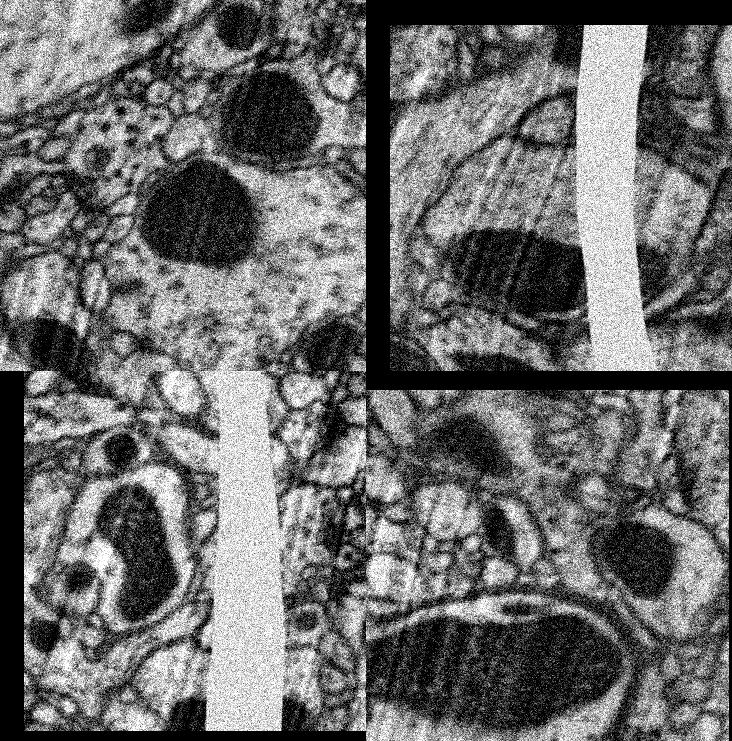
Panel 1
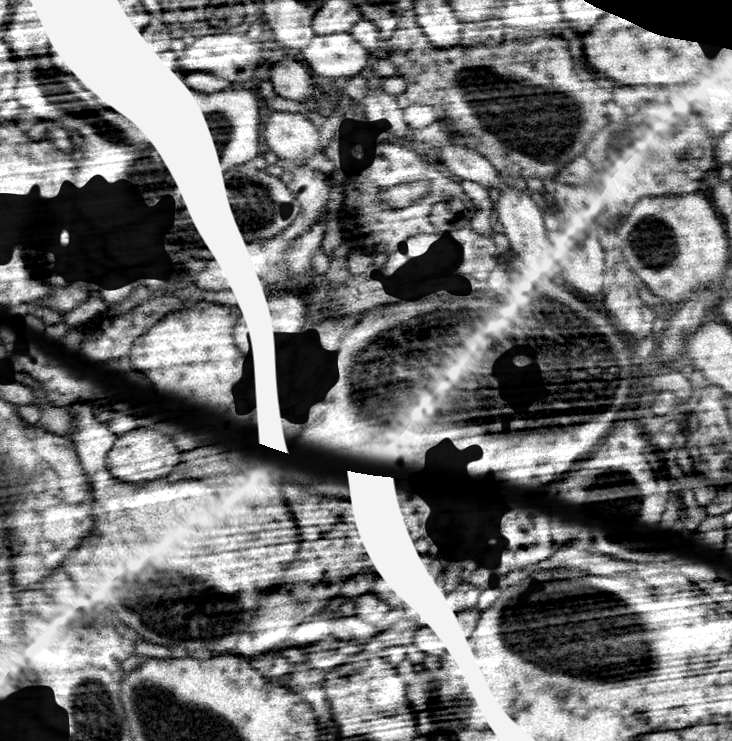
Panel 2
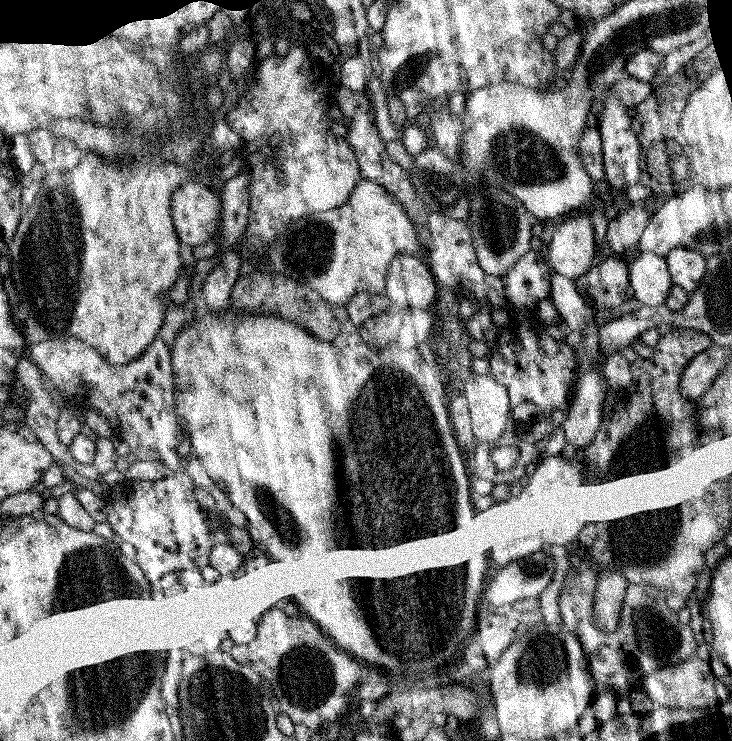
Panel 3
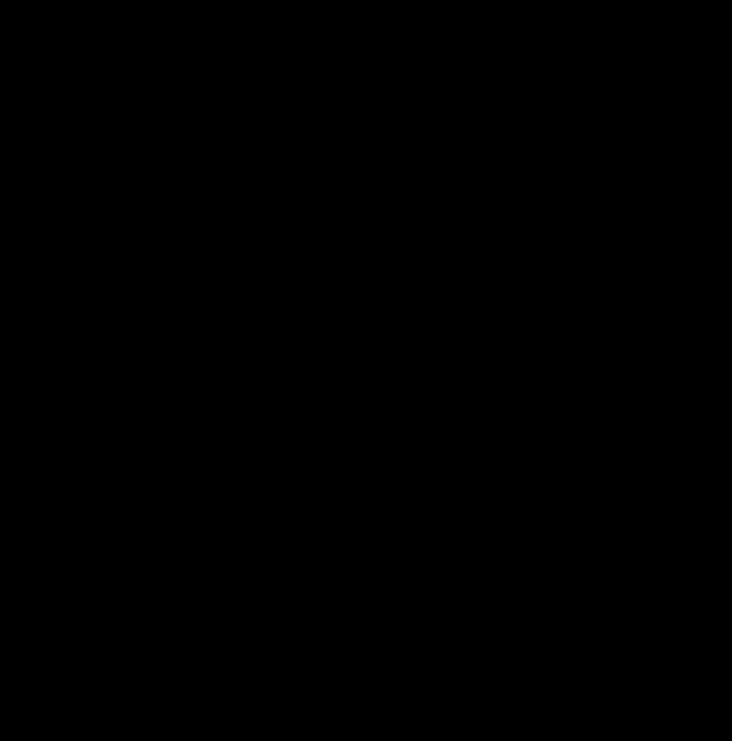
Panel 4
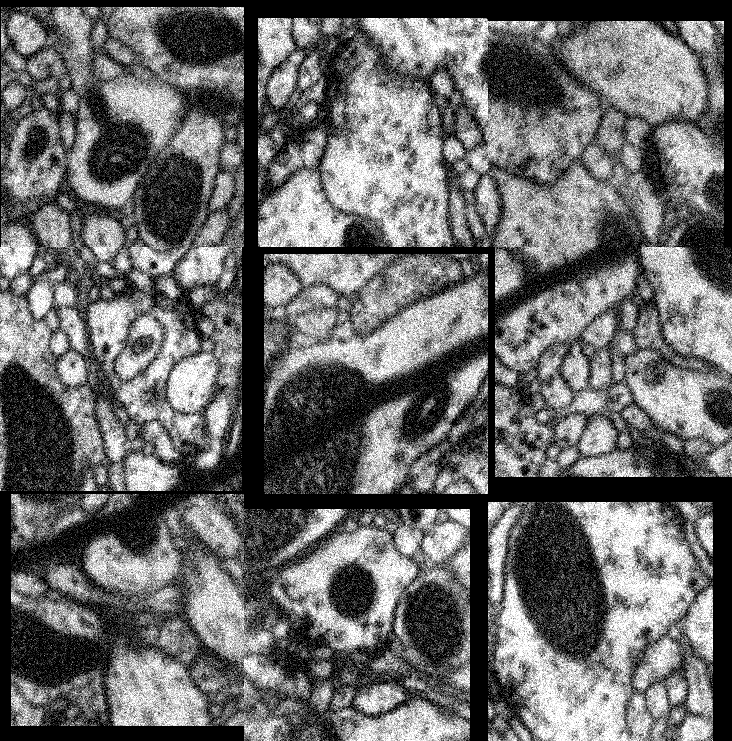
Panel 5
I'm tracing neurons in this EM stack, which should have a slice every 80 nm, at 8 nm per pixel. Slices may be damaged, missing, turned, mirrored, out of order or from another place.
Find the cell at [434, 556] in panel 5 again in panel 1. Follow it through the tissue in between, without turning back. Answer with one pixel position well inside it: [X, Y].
[186, 136]

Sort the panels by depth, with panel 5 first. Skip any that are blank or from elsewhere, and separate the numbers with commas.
5, 2, 3, 1

